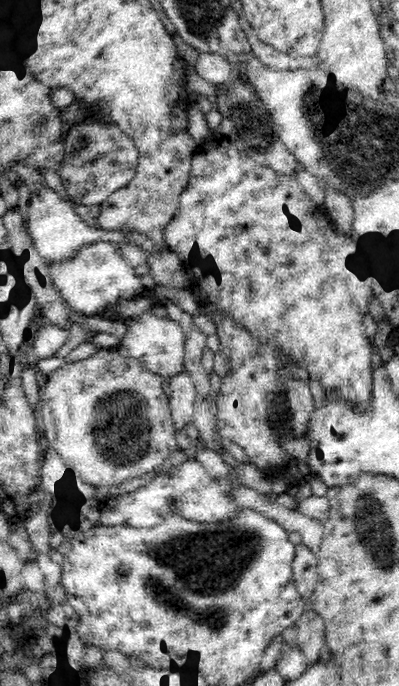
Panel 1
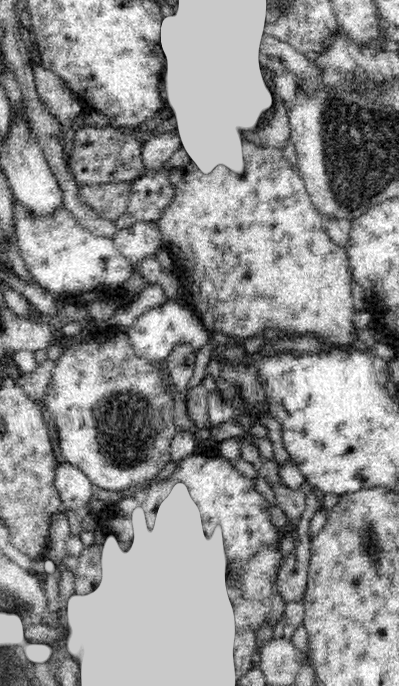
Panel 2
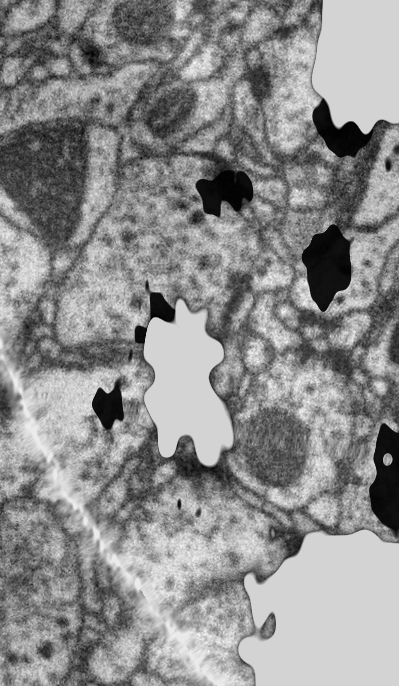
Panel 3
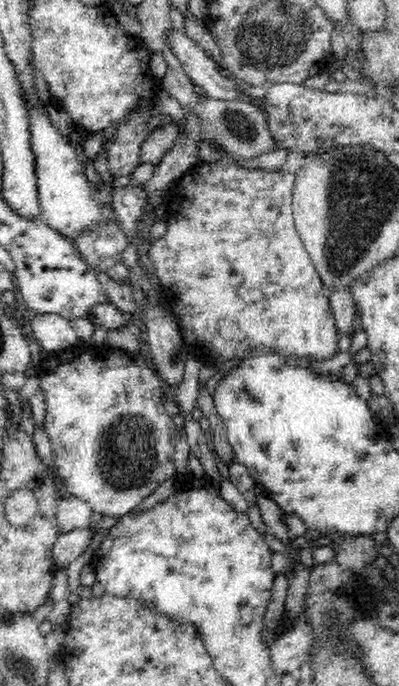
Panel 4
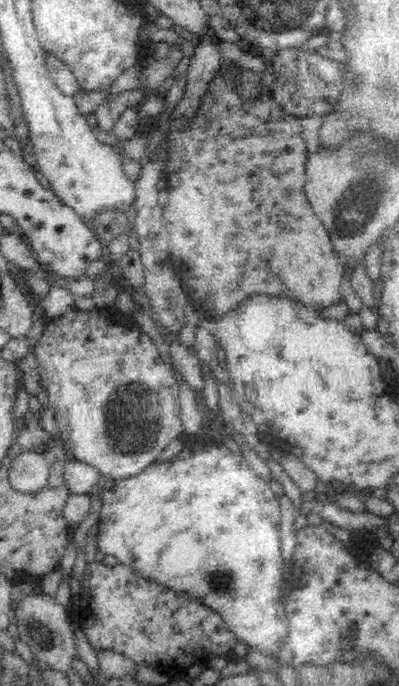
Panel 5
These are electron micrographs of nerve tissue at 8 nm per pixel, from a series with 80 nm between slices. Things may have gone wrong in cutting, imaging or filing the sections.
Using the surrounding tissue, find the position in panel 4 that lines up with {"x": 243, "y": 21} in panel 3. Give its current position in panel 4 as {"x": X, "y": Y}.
{"x": 173, "y": 33}

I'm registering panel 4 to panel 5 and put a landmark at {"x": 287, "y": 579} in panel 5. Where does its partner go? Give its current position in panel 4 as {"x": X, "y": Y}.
{"x": 273, "y": 622}

